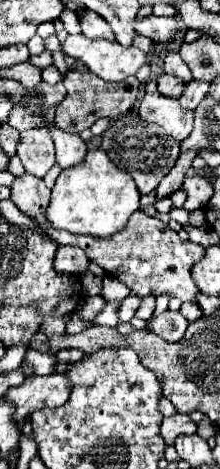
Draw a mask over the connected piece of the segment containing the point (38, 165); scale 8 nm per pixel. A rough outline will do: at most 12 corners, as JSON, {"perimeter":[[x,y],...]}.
{"perimeter":[[47,128],[21,132],[17,156],[25,172],[43,178],[55,164]]}

